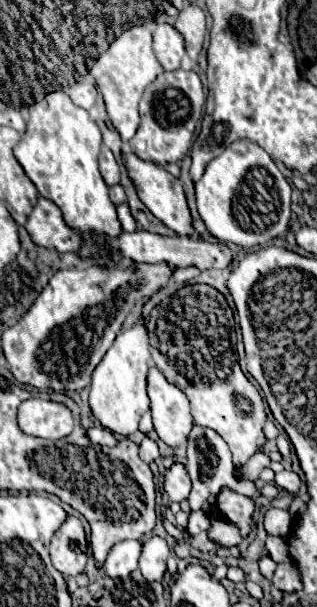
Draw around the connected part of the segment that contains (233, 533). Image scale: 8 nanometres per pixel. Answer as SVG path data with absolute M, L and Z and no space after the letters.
M214 519L214 521L212 521L210 537L212 537L216 543L224 545L224 547L236 547L236 545L242 541L240 531L236 529L236 525L232 525L232 523L224 521L224 519Z

